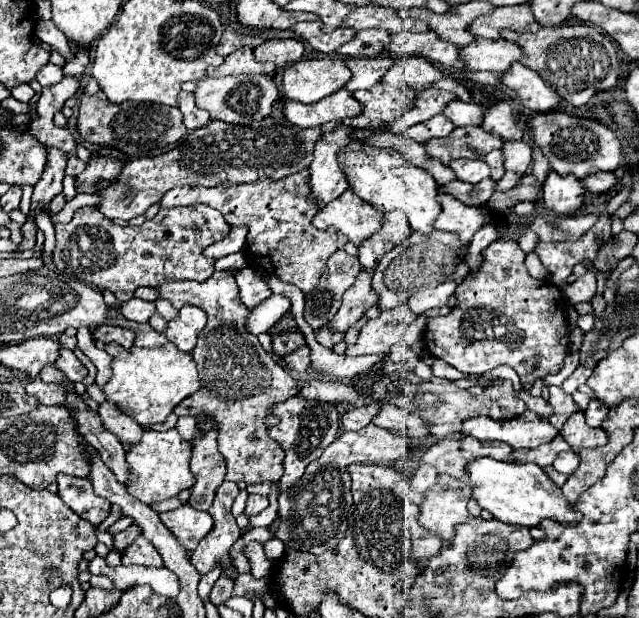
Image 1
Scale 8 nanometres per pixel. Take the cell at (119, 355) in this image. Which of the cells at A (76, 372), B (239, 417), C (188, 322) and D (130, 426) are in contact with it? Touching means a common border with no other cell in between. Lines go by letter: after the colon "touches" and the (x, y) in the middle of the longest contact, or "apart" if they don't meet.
A: apart
B: touches (199, 381)
C: touches (178, 347)
D: touches (126, 413)

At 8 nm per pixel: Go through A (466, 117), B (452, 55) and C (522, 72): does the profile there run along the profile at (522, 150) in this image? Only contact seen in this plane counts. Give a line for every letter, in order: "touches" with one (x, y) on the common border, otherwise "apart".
A: apart
B: apart
C: apart

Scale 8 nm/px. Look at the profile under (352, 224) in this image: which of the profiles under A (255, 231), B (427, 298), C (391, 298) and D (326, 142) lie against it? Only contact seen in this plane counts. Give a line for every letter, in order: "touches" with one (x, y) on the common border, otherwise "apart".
A: touches (329, 228)
B: apart
C: apart
D: touches (334, 199)

